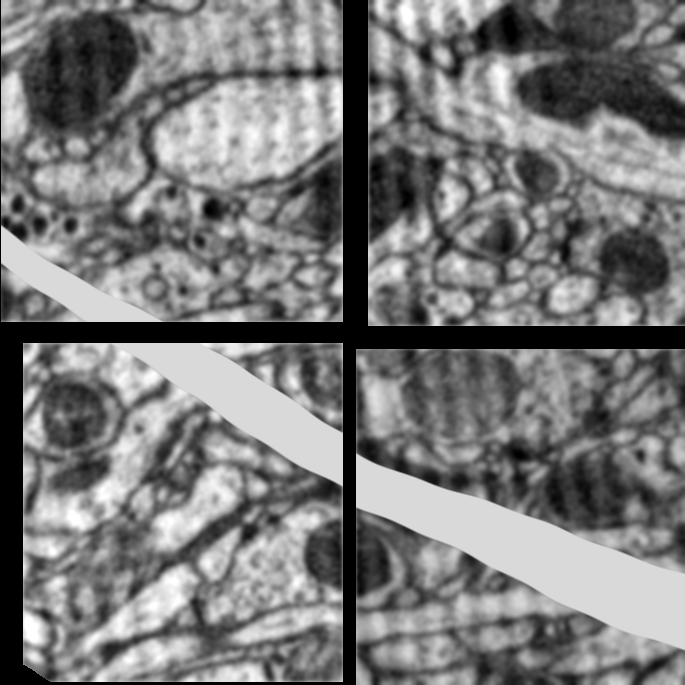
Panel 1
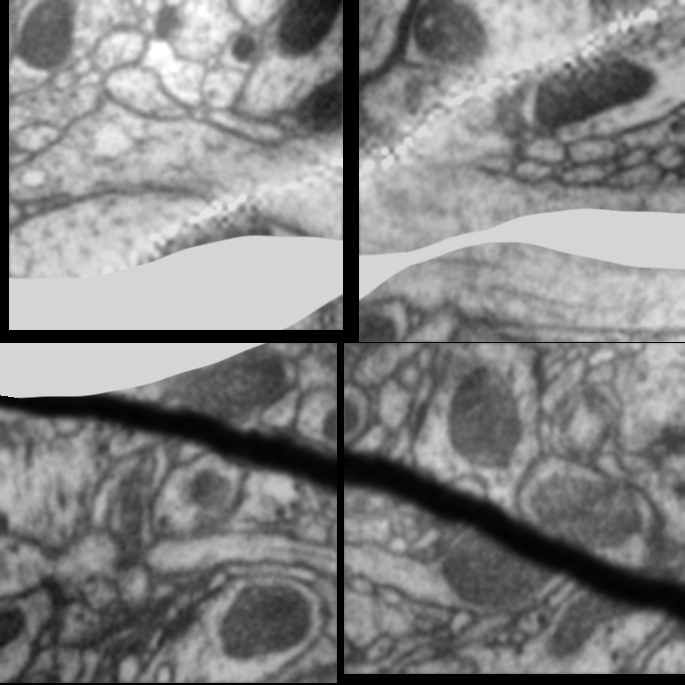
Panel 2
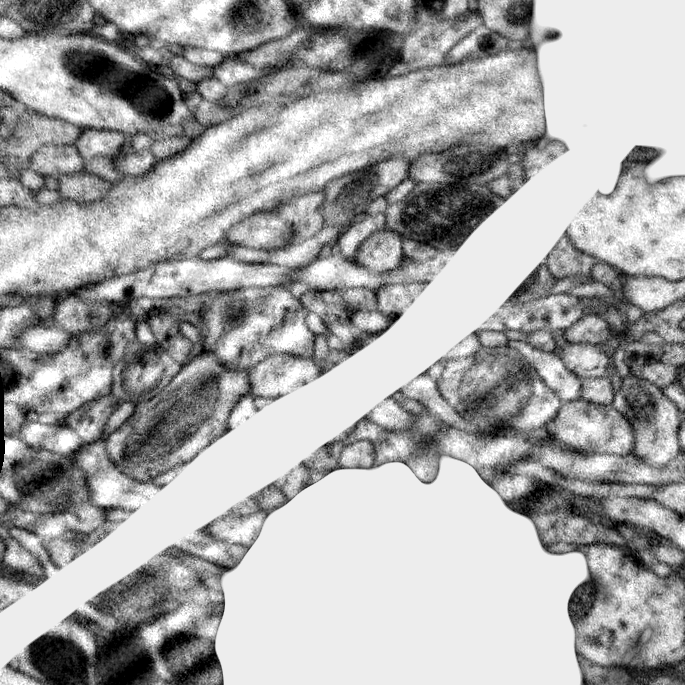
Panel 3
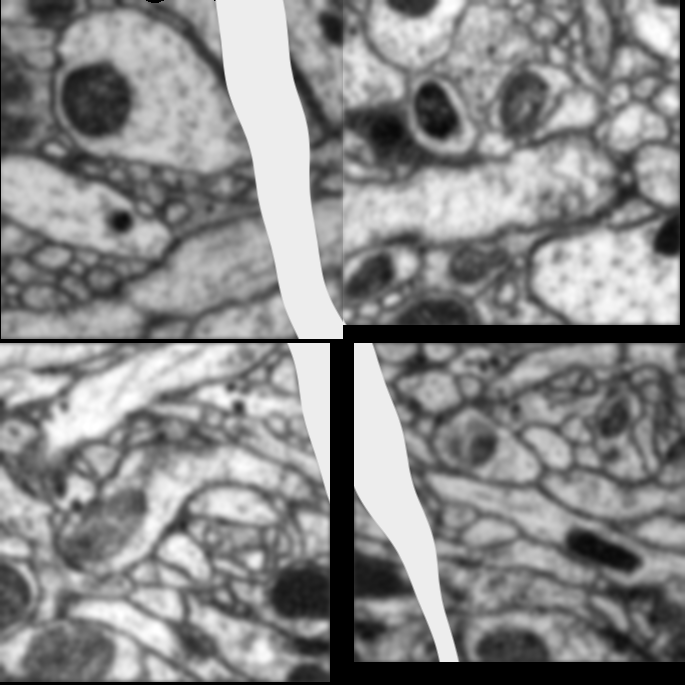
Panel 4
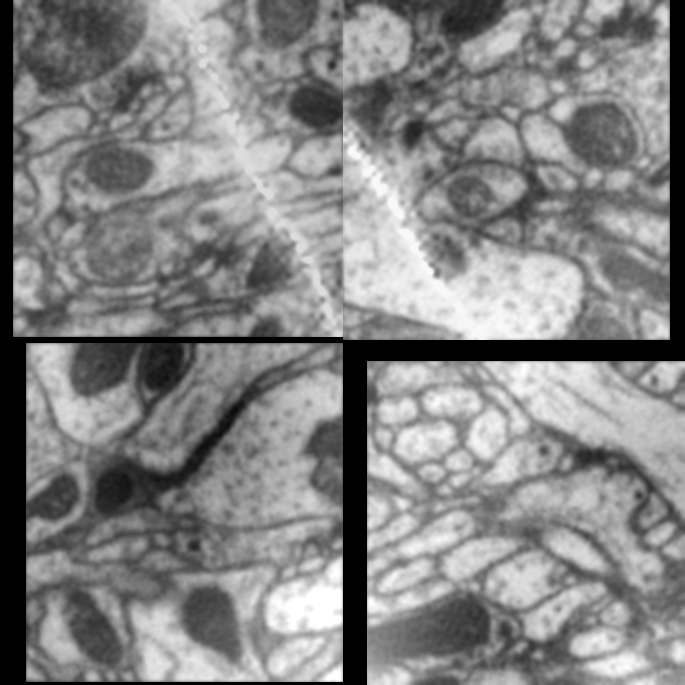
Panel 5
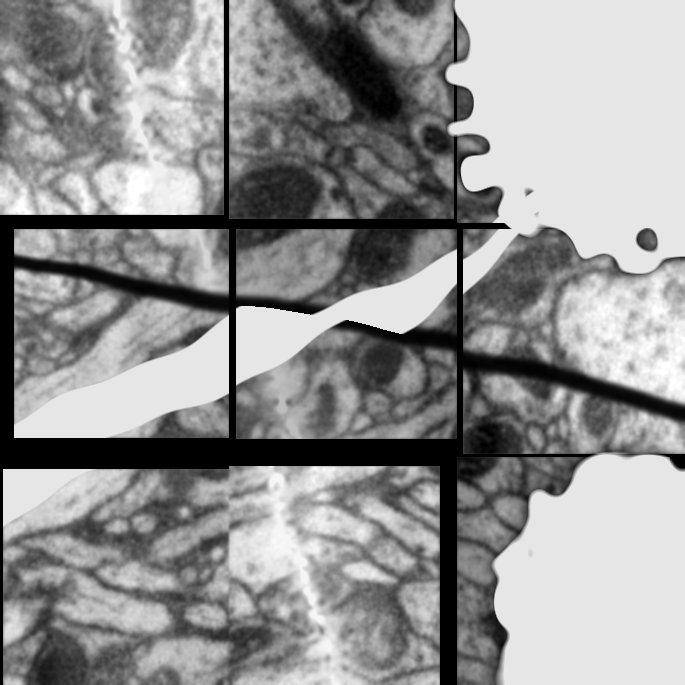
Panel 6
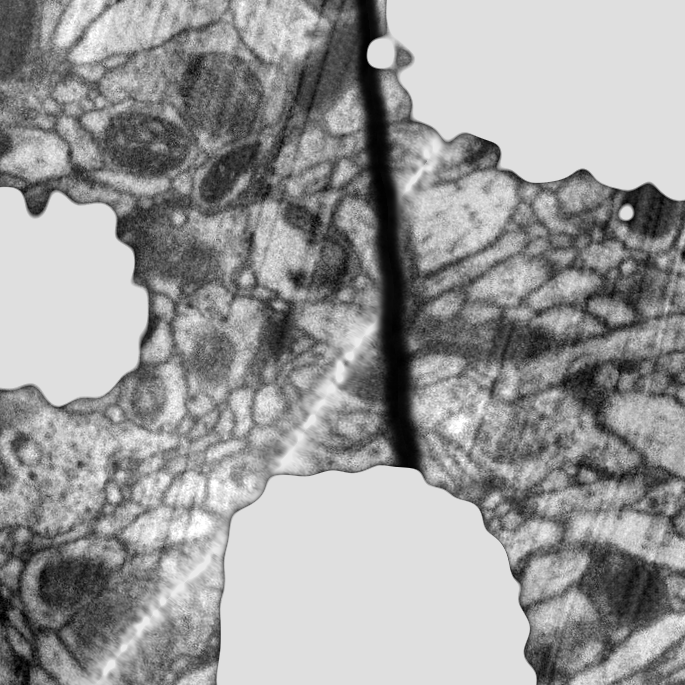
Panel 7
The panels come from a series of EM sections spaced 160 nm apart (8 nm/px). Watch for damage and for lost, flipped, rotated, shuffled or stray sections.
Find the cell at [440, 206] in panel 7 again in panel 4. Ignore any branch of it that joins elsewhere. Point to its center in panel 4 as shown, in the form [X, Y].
[63, 204]

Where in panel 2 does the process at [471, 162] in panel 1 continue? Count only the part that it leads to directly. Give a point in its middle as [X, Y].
[311, 374]

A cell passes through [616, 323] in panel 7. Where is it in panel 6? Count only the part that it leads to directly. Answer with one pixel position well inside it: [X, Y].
[35, 278]

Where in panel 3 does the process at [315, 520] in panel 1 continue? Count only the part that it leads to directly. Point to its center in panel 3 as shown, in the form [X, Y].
[599, 602]

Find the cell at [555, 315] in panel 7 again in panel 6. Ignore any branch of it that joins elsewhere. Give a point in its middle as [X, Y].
[101, 306]

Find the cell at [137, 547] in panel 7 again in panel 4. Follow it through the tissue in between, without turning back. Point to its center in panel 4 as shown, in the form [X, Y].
[556, 452]

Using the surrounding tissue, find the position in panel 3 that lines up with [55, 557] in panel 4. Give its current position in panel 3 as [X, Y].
[123, 451]

